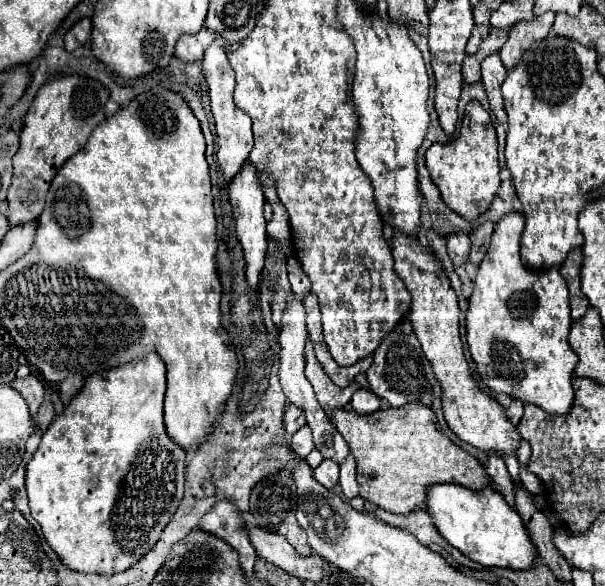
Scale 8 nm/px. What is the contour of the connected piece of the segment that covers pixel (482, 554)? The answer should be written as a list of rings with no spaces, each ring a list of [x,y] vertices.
[[[433,484],[433,488],[427,490],[427,512],[437,532],[477,564],[525,570],[531,568],[537,556],[537,550],[529,544],[529,534],[521,524],[521,516],[493,488],[471,490],[457,484]]]

